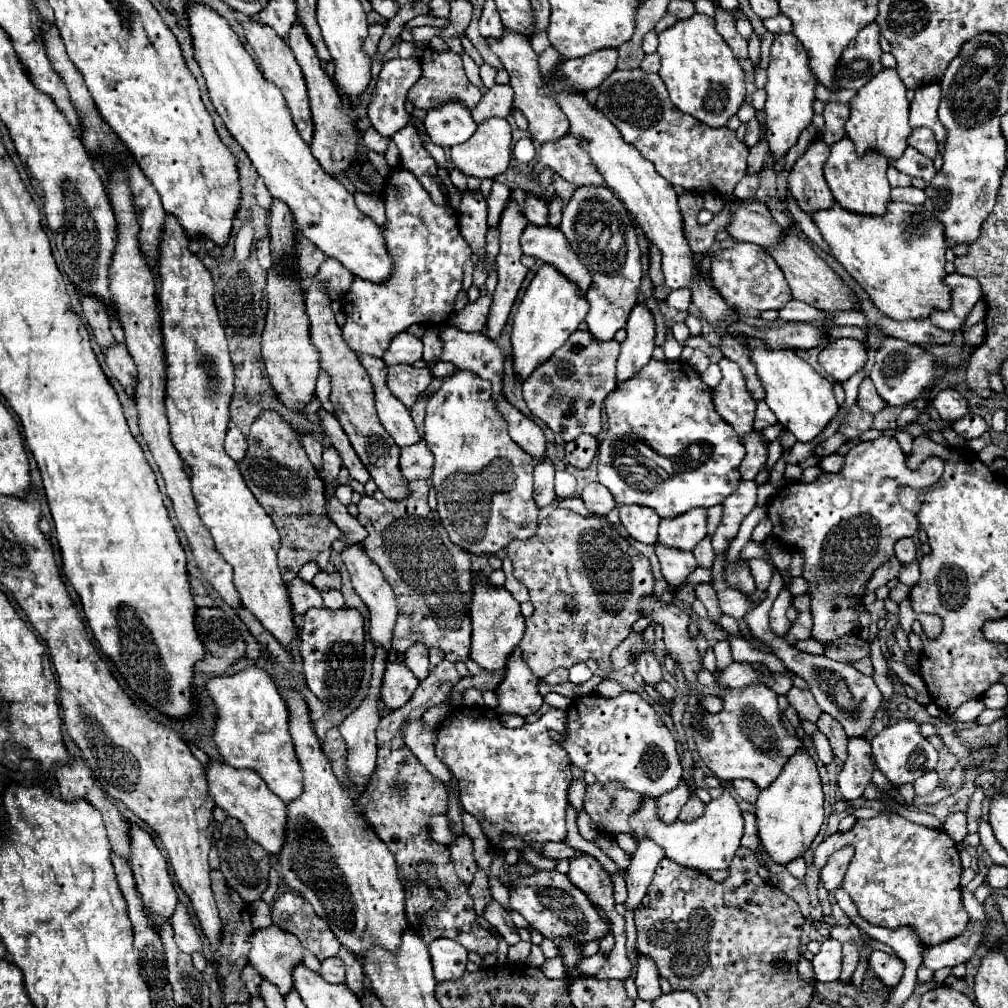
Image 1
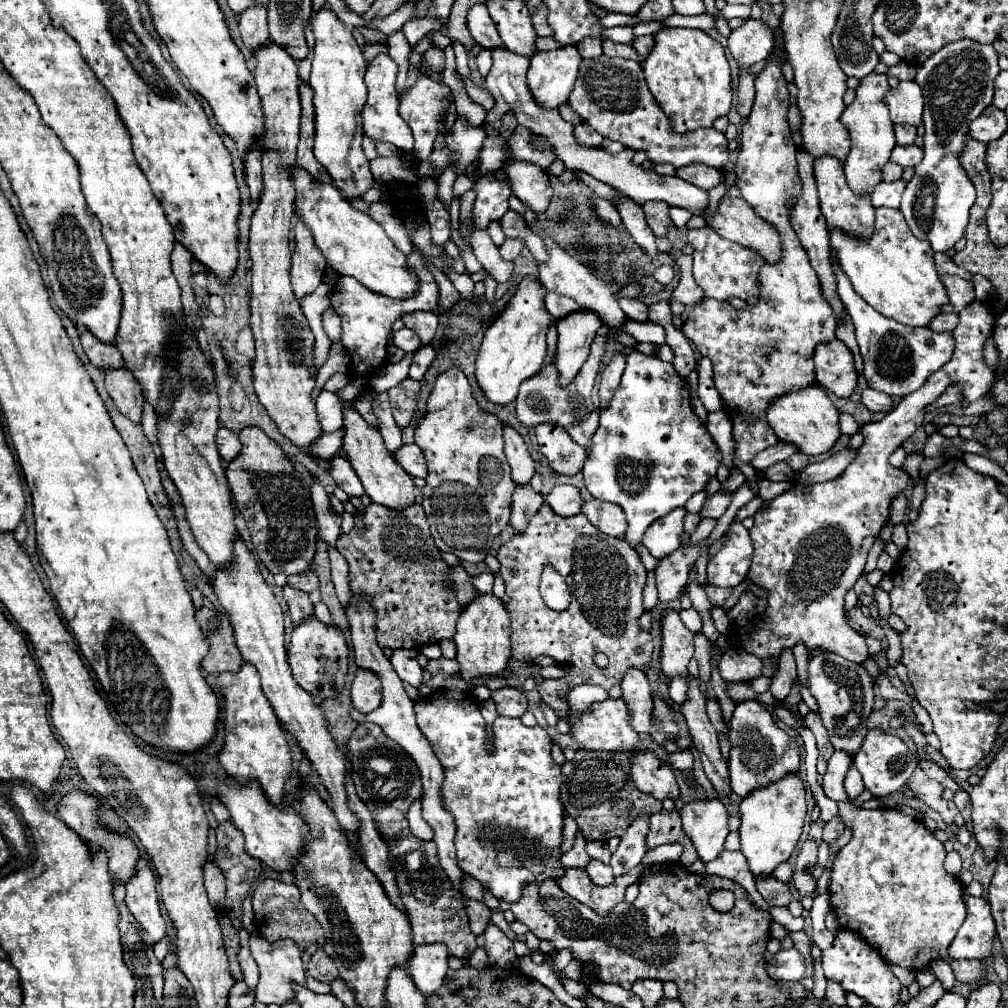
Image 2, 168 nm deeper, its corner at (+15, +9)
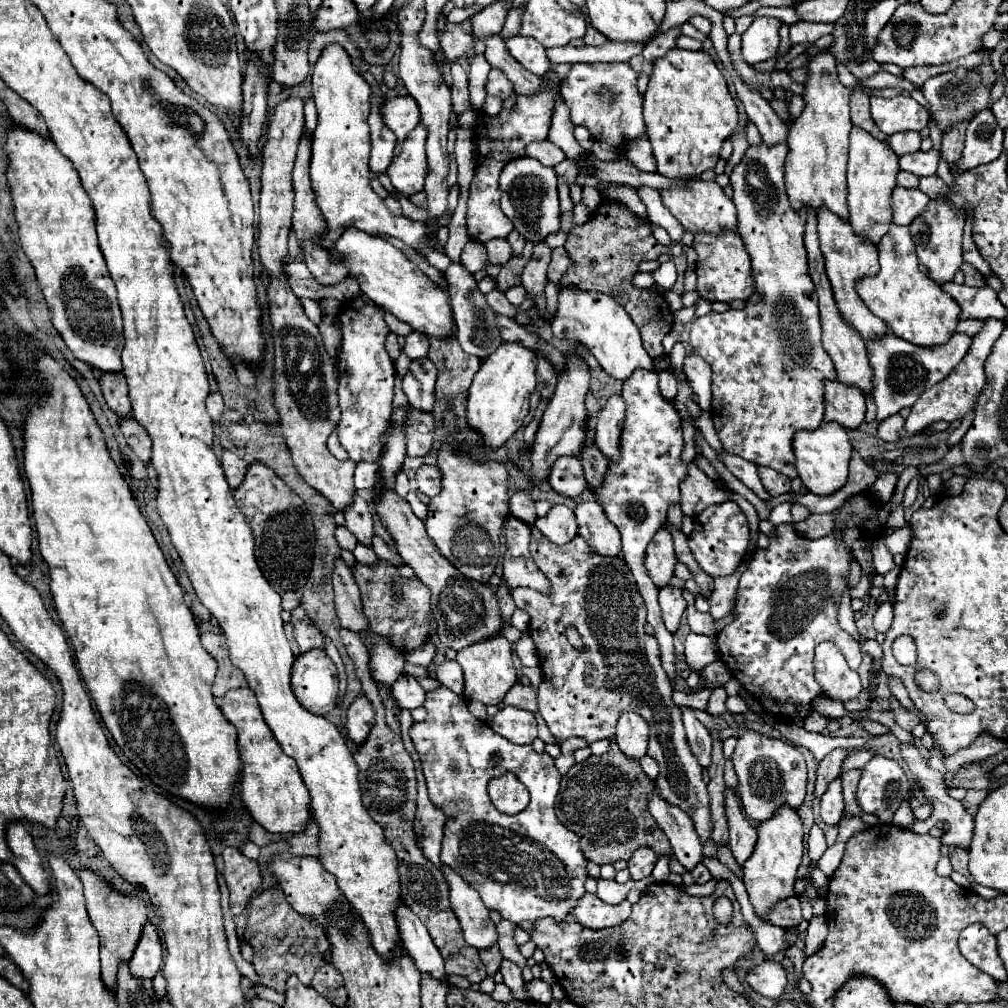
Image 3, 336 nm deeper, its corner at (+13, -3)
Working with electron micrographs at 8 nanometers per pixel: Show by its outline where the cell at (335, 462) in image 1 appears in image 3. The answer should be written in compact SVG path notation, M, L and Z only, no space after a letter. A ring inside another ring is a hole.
M363 295L345 303L339 321L343 331L343 345L337 355L341 407L341 423L337 427L337 435L351 461L377 461L381 457L381 435L385 433L393 411L391 403L395 367L383 345L389 327L381 309L375 303L369 303L369 299Z

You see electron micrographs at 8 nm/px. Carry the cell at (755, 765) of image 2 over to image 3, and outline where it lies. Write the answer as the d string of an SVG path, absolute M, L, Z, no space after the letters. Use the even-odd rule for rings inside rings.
M745 731L737 741L731 761L739 777L741 805L751 819L759 823L763 819L771 819L781 805L795 811L801 807L807 791L807 761L795 745L781 739L767 739L755 731Z

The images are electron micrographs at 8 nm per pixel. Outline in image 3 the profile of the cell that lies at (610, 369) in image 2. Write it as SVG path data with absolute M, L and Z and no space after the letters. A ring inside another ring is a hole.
M613 395L597 415L595 425L595 445L605 455L605 459L619 457L619 431L623 429L625 403L621 395Z

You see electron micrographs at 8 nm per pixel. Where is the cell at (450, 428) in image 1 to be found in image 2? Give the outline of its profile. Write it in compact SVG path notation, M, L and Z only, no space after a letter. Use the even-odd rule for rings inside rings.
M451 367L437 375L435 387L427 399L427 411L415 427L415 443L421 447L427 461L429 475L421 491L421 505L427 513L431 535L437 547L445 553L457 555L461 561L483 561L495 537L509 525L511 493L517 485L511 479L509 463L503 453L503 425L495 413L489 413L477 405L469 379L459 367Z

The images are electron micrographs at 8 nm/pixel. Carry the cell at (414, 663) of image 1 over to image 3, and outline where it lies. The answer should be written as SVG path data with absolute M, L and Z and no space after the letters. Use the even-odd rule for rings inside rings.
M401 675L393 685L393 697L401 709L417 709L425 701L425 689L417 683L415 677Z

